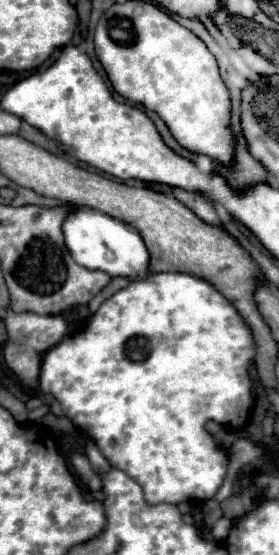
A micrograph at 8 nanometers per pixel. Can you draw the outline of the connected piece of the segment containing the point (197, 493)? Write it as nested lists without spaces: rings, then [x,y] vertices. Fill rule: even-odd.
[[[159,272],[159,274],[149,274],[147,278],[131,280],[125,288],[117,290],[111,298],[107,298],[99,306],[99,310],[93,314],[93,318],[81,332],[67,336],[65,340],[61,340],[61,344],[57,344],[57,348],[51,348],[49,352],[45,352],[39,386],[43,394],[53,394],[59,400],[65,416],[97,444],[97,448],[113,468],[123,470],[133,480],[137,480],[137,484],[141,484],[147,504],[161,504],[161,502],[179,504],[187,500],[209,500],[215,496],[215,492],[219,490],[219,486],[227,476],[229,458],[215,444],[211,434],[205,430],[205,424],[209,420],[215,420],[223,424],[241,426],[243,420],[247,420],[253,404],[253,394],[251,394],[253,384],[251,384],[249,368],[253,366],[255,350],[257,350],[257,344],[253,344],[253,332],[249,332],[249,326],[245,324],[245,320],[237,316],[237,310],[233,308],[233,304],[229,304],[229,300],[225,300],[225,296],[217,288],[213,288],[213,284],[209,284],[207,280],[201,280],[199,276],[191,276],[183,272]]]

